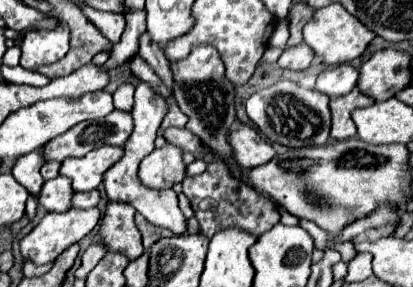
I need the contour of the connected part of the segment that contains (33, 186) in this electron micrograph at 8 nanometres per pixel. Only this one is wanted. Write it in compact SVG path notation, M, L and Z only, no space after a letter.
M40 148L36 152L30 152L28 156L22 156L20 160L16 160L14 164L14 178L32 194L38 198L40 188L44 184L42 176L40 176L40 166L44 164L44 158L40 156Z

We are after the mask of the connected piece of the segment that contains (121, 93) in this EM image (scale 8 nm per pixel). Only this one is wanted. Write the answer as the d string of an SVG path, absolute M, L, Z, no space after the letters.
M122 84L114 94L114 108L130 112L132 104L134 104L134 86L132 84Z

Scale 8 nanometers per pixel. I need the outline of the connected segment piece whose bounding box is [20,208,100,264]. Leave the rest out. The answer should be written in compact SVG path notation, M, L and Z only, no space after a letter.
M70 208L66 212L48 212L40 224L22 238L20 242L20 252L26 260L32 260L36 264L46 264L56 260L56 256L60 256L60 252L64 252L68 246L80 242L86 234L92 232L92 228L98 224L100 220L100 210L98 208Z

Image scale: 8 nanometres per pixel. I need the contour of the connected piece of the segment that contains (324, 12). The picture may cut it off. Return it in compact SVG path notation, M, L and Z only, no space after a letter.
M330 4L326 8L316 10L312 20L304 26L304 42L308 42L308 46L318 56L322 56L324 64L328 64L328 66L344 64L344 62L358 58L366 50L366 46L370 44L372 38L374 38L374 32L368 30L364 24L360 24L360 20L356 20L352 14L348 14L340 4Z

